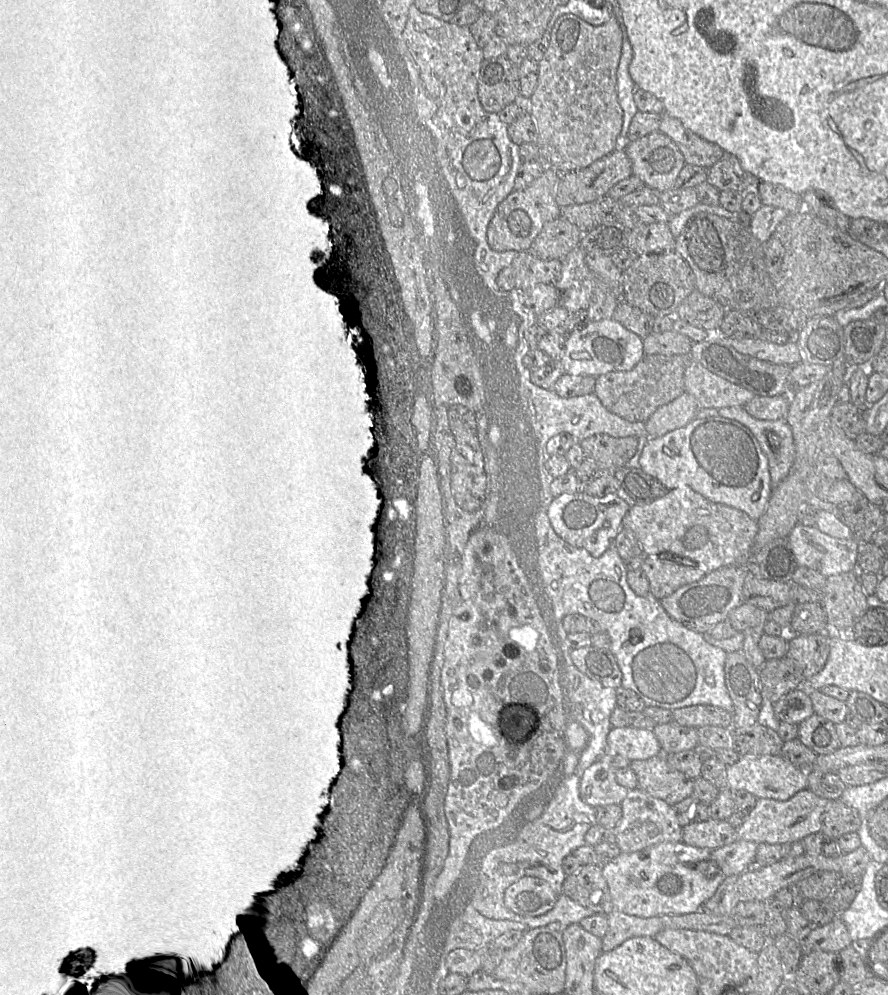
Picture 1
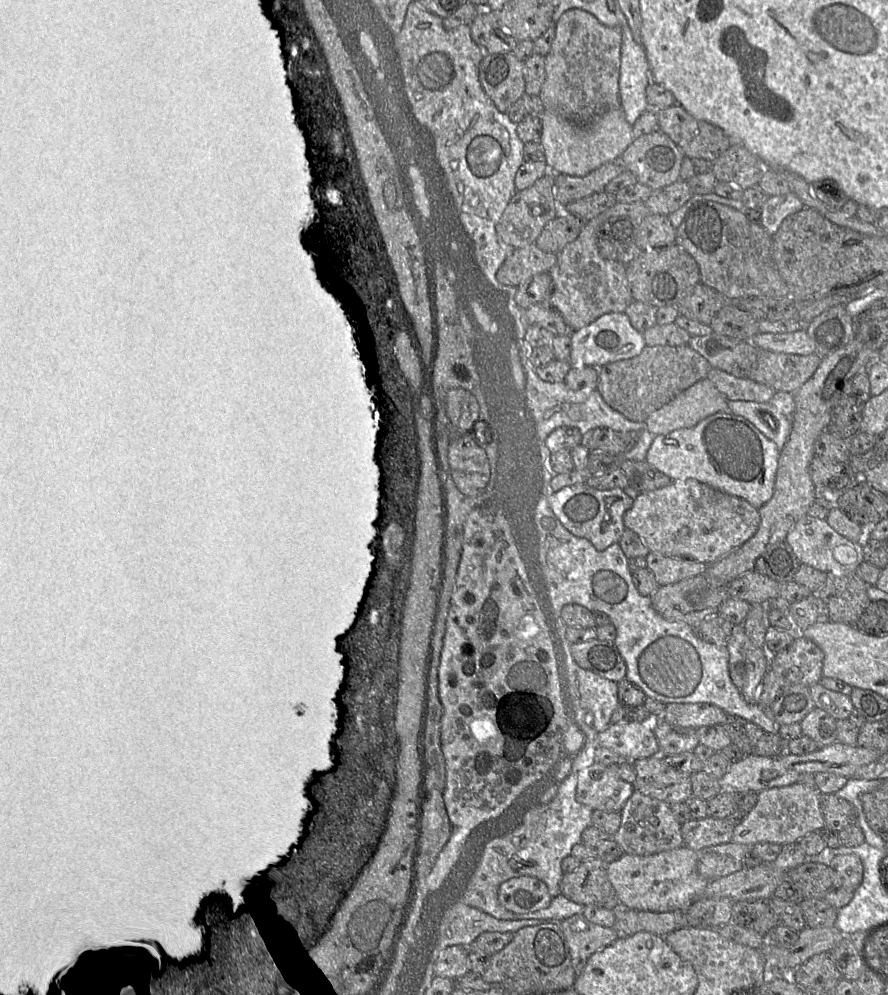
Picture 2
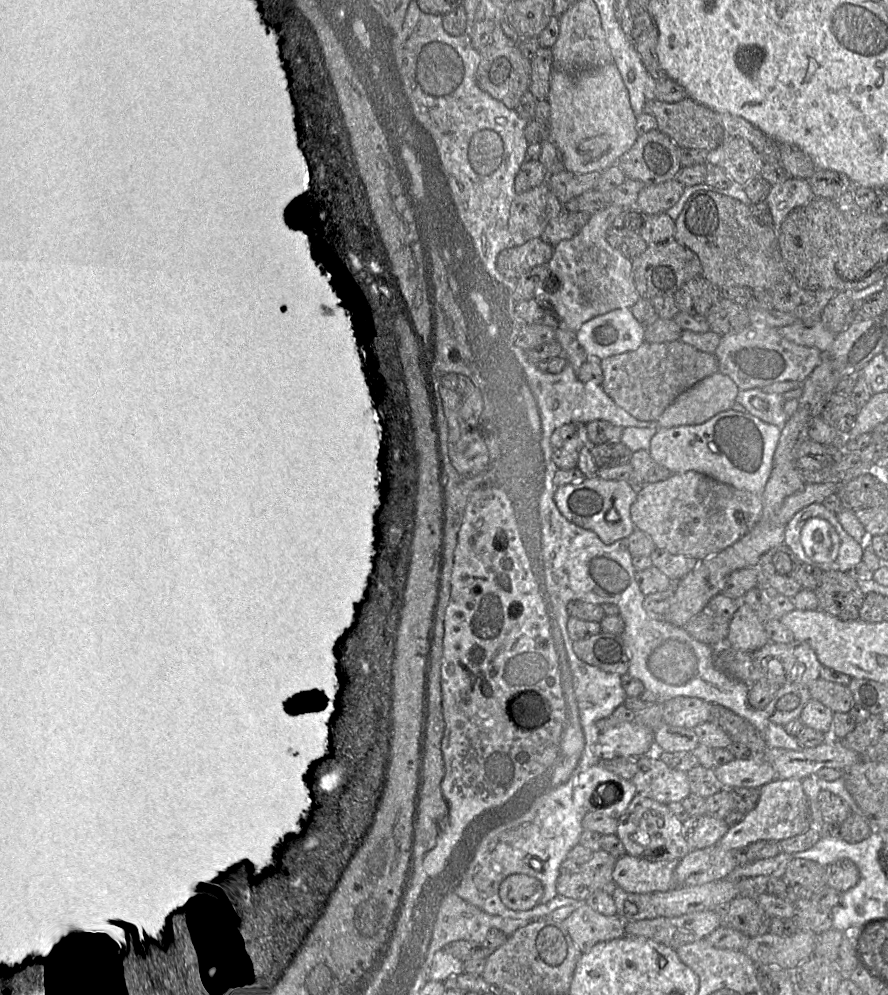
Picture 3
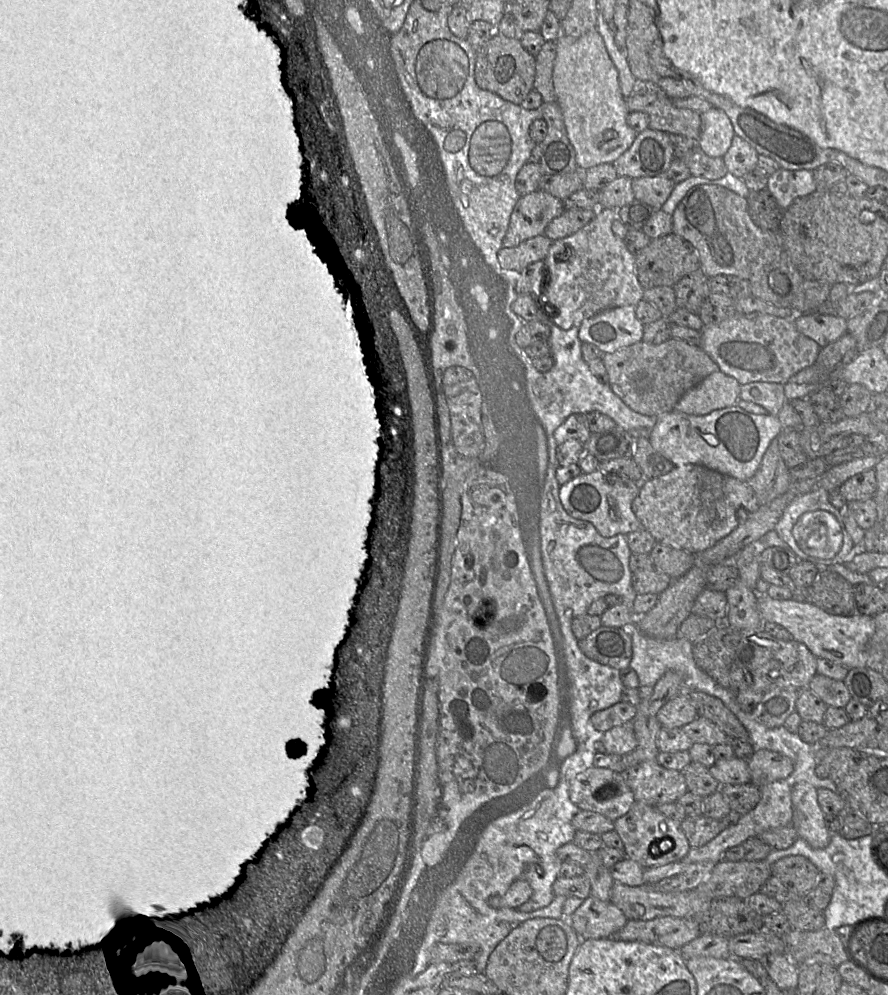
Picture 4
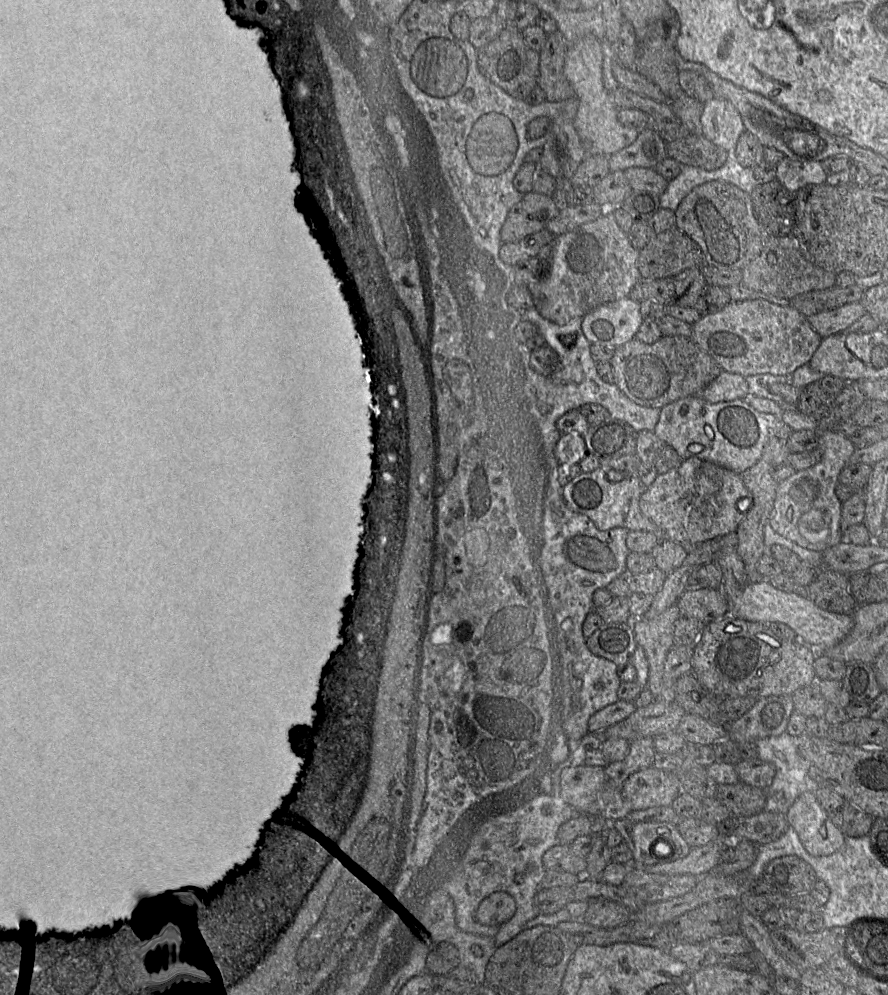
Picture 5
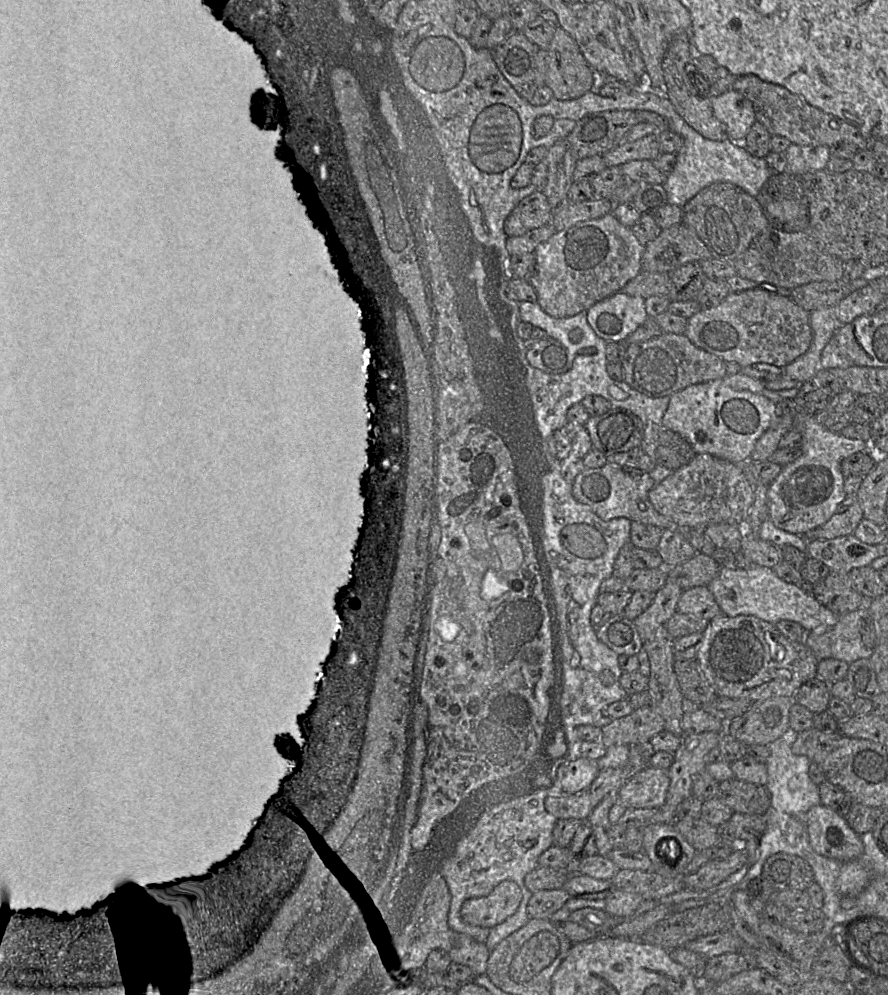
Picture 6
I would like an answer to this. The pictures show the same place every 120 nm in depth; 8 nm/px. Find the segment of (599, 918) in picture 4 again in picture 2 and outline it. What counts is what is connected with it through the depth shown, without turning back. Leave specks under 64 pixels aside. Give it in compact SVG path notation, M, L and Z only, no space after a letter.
M575 914L563 920L560 927L569 945L576 977L582 973L592 954L618 939L614 928L594 924L583 914Z

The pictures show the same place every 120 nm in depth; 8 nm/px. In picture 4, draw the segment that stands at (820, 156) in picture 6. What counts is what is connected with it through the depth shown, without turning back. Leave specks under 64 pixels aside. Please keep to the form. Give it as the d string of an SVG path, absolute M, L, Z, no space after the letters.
M779 169L769 176L767 188L784 211L800 197L817 191L812 171Z

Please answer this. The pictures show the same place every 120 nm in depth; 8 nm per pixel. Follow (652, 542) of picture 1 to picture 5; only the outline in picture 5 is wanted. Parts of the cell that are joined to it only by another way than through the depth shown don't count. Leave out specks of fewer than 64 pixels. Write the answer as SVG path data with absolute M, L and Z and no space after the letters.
M692 457L689 459L683 459L683 461L677 467L671 469L670 471L664 474L658 475L654 480L654 482L649 487L647 487L645 492L641 495L639 499L639 508L642 514L646 516L649 520L651 520L658 527L658 534L656 535L659 535L660 538L666 538L677 544L680 544L689 553L689 550L692 547L695 547L700 543L724 536L729 533L736 532L738 525L746 517L746 514L740 512L737 507L737 503L741 498L745 498L745 499L751 498L751 507L752 507L752 503L753 503L752 493L745 486L741 474L738 474L725 467L719 466L713 462Z

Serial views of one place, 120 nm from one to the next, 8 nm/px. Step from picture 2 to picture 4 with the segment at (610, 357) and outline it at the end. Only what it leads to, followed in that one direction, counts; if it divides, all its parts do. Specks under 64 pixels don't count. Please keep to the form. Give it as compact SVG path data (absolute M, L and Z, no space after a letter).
M633 305L615 307L582 321L578 336L582 343L613 353L642 341L644 324L636 317Z

